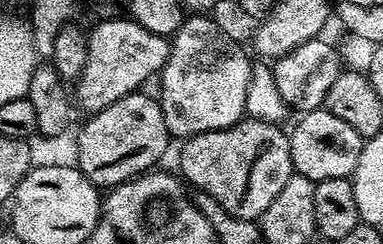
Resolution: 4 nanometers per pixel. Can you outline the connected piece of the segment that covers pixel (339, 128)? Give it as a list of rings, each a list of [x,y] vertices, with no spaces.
[[[325,107],[303,113],[297,120],[300,121],[297,122],[296,129],[290,132],[288,142],[293,169],[299,175],[315,181],[343,176],[351,177],[364,149],[365,137],[360,136],[358,130],[354,130],[354,126],[342,122],[342,118],[330,114]]]

